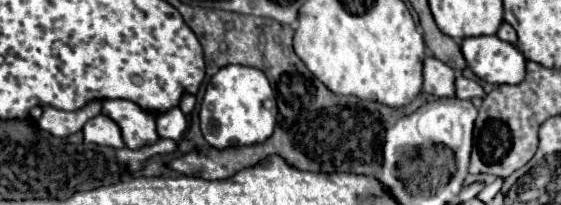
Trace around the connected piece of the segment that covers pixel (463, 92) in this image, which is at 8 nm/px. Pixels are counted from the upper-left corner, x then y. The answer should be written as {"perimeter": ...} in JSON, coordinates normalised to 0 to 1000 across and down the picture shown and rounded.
{"perimeter":[[[816,371],[813,380],[813,468],[824,488],[838,488],[838,478],[863,478],[866,449],[848,390],[834,390],[827,371]]]}

